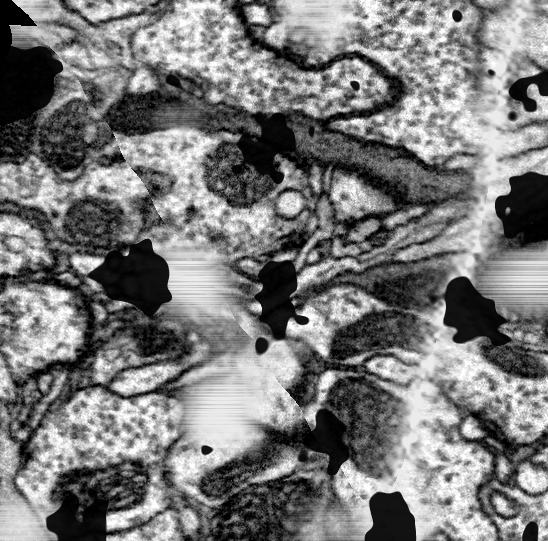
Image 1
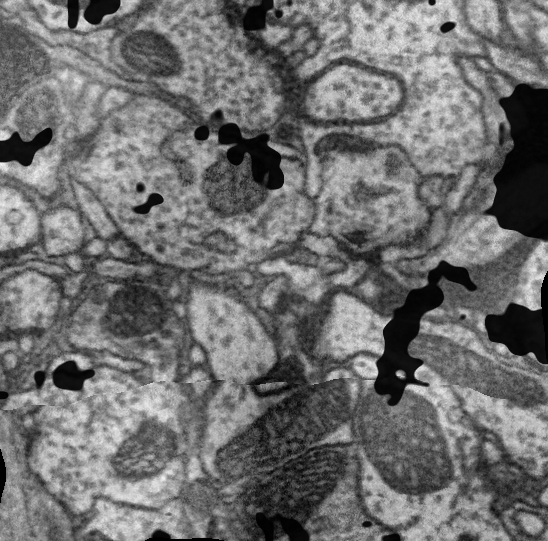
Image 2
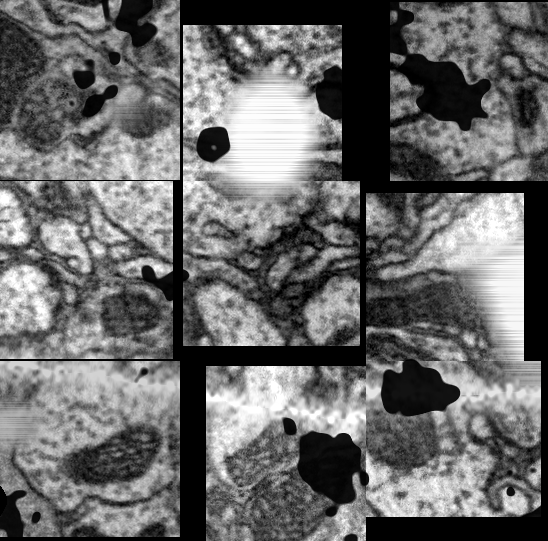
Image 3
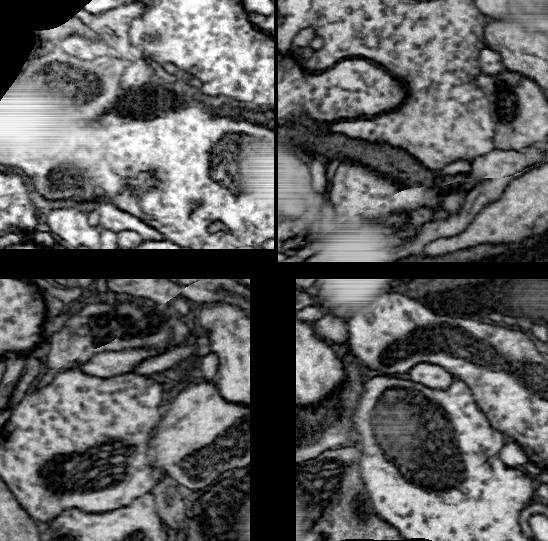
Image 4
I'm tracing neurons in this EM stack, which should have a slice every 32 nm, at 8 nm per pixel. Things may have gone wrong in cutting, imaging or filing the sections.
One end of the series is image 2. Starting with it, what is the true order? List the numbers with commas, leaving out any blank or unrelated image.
2, 3, 4, 1

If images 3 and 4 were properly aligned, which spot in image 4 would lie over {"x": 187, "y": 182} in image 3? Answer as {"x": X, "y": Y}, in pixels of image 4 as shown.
{"x": 190, "y": 180}

